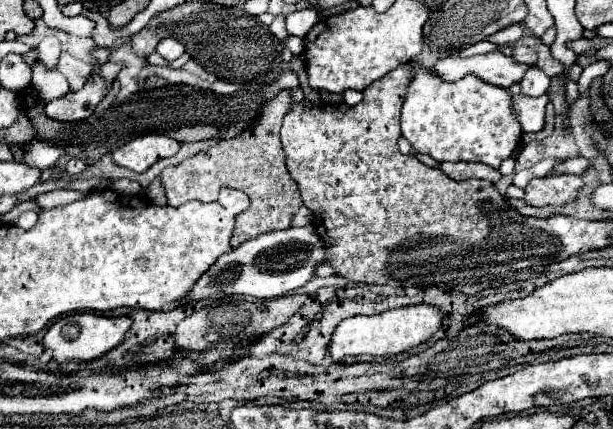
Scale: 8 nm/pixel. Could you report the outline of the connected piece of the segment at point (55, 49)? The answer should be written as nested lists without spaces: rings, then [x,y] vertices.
[[[43,38],[37,46],[37,60],[43,62],[47,68],[55,68],[59,62],[59,54],[61,54],[61,44],[57,38]]]

